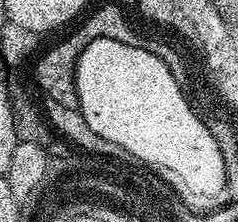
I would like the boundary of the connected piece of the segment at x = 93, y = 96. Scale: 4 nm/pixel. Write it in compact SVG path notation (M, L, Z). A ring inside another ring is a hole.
M108 38L93 40L78 56L74 85L78 91L77 108L84 114L84 122L88 122L88 126L92 126L100 138L116 142L123 153L127 152L143 160L146 163L143 165L173 177L173 183L183 193L191 192L203 202L217 200L222 188L221 161L217 149L212 146L210 137L196 119L193 113L195 105L186 101L182 93L185 92L183 85L176 82L166 63L153 50L149 47L139 49Z

